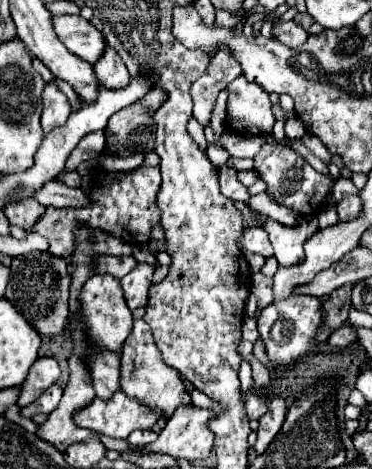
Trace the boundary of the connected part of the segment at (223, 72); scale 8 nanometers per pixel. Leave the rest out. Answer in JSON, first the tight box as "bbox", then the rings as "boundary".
{"bbox":[192,47,240,127],"boundary":[[[220,47],[216,57],[210,59],[208,69],[204,75],[192,85],[192,99],[194,99],[194,119],[200,121],[202,127],[210,125],[212,111],[216,105],[216,97],[230,81],[240,75],[240,65],[234,65],[234,57],[228,53],[228,47]]]}

